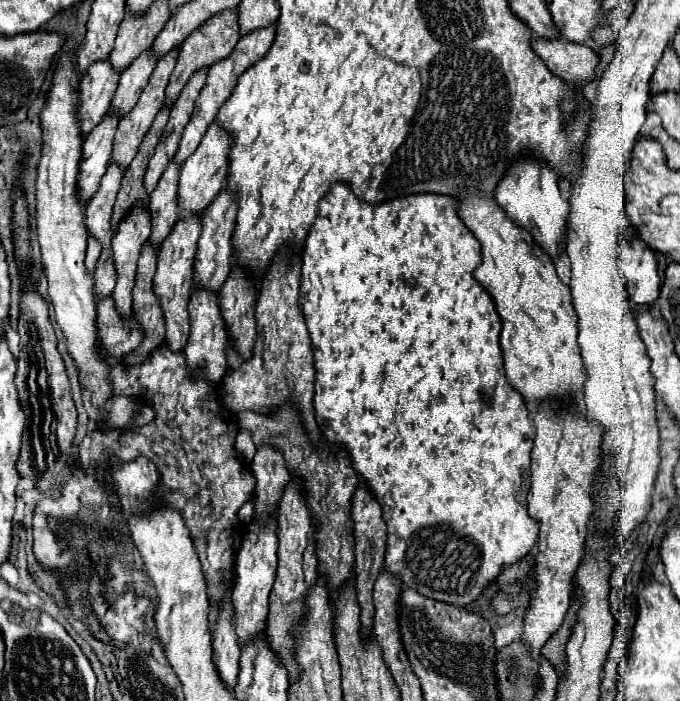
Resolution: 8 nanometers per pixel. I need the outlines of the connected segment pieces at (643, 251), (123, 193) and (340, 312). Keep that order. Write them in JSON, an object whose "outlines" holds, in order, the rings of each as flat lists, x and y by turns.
{"outlines":[[[630,226,622,234,624,245,622,249,618,249,618,267,628,281,630,301,634,305,652,305,660,297,660,275,656,255,646,243,638,239,626,243,626,236,632,230,635,229]],[[164,105,160,109,160,113,156,115,152,127,148,129,136,157,132,159,130,167,126,169,124,173,124,179,122,179,122,187,118,191,118,199,116,199,116,205,114,205,114,215,112,215,112,229,116,231,120,219,126,215,126,211,134,205,134,203,144,203,148,201,148,193,144,189,144,173,146,173,146,167,148,167,148,161,150,157,154,155,154,149,164,133,164,127,166,127,166,121,168,121,168,113,170,113,170,105]],[[336,181,320,201,318,217,306,237,306,249,302,255,300,307,306,315,314,351,316,419,320,423,320,429,324,423,324,433,330,443,348,449,354,469,360,477,364,477,370,491,376,493,376,499,384,509,384,521,388,525,388,551,384,567,390,573,398,575,406,587,416,589,430,599,464,607,480,595,484,585,496,579,504,565,520,561,526,553,532,551,538,539,540,523,528,515,526,503,530,489,530,453,534,447,534,425,530,421,524,397,508,383,504,373,500,349,502,321,498,317,496,305,472,275,474,269,482,263,482,245,462,223,456,207,458,201,454,197,436,193,418,193,372,205,364,199,358,199,352,193,350,185]]]}

